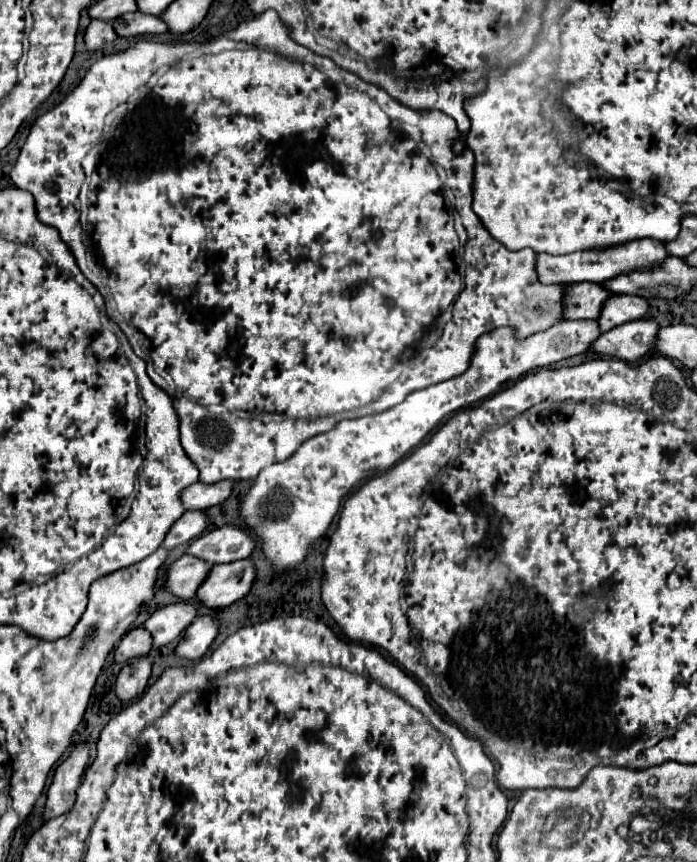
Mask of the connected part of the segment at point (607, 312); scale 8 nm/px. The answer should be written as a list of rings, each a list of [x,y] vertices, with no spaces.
[[[611,295],[603,303],[603,311],[597,319],[599,329],[605,333],[617,325],[623,325],[627,321],[641,319],[647,313],[649,305],[645,303],[643,297],[635,295]]]

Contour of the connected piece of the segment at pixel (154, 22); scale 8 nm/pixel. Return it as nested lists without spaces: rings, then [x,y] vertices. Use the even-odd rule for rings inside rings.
[[[135,11],[131,15],[121,15],[113,21],[115,33],[119,37],[143,37],[143,35],[159,35],[167,33],[167,25],[153,15],[143,15],[141,11]]]

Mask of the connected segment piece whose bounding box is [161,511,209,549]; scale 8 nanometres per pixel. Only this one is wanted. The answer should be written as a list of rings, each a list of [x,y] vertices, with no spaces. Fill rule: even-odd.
[[[185,511],[185,515],[179,517],[179,521],[173,523],[169,533],[165,535],[161,547],[163,549],[173,549],[181,543],[189,543],[195,537],[199,537],[207,529],[209,519],[205,517],[203,511]]]

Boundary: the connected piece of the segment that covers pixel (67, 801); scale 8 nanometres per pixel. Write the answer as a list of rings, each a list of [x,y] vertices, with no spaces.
[[[77,745],[69,757],[55,769],[53,783],[47,791],[47,805],[43,811],[43,823],[67,813],[75,803],[75,791],[81,783],[81,775],[89,761],[89,745]]]

